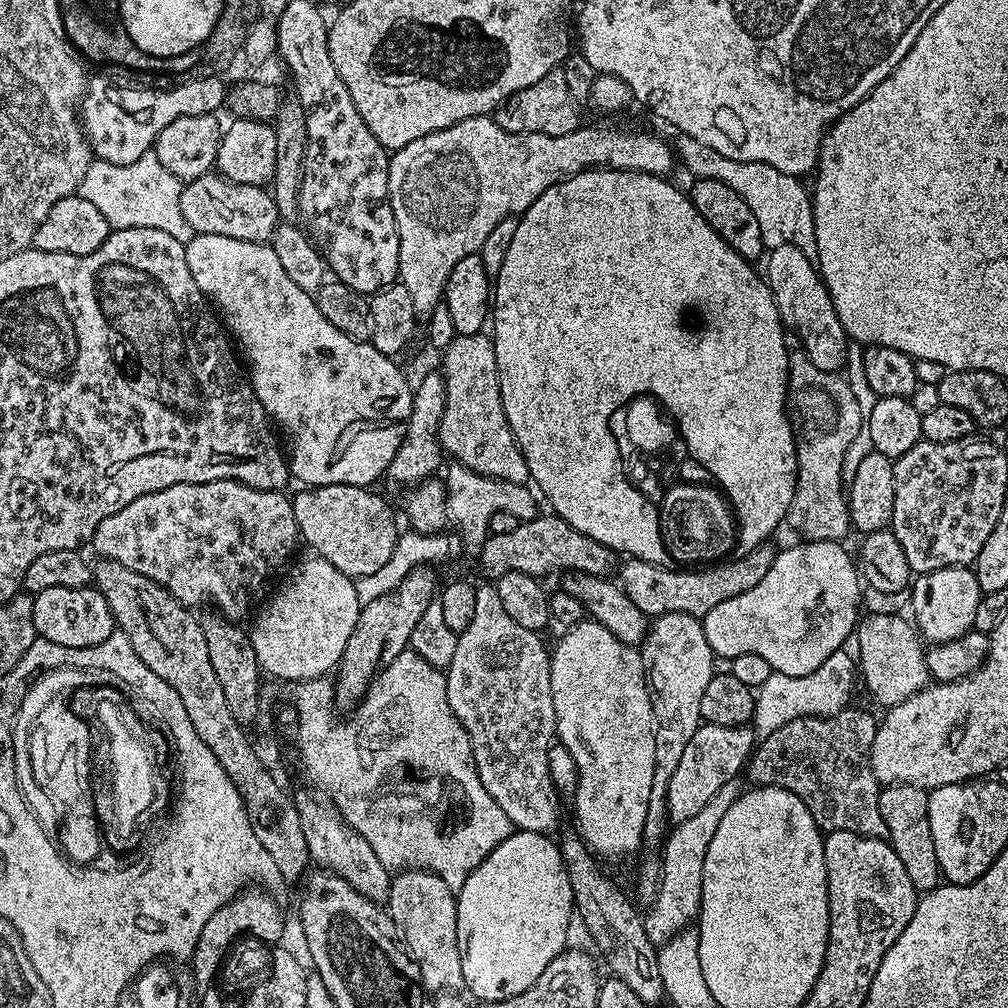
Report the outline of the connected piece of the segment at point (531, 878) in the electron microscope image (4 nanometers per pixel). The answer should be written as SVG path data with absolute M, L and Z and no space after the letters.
M513 831L456 892L462 978L467 995L477 996L477 1001L522 994L540 981L542 970L569 943L568 923L572 916L574 920L572 887L559 843L552 839L543 832Z

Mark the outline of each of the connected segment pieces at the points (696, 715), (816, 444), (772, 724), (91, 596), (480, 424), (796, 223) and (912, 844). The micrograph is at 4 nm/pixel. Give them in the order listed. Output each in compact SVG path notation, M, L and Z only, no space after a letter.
M681 612L655 617L638 651L644 663L648 691L652 694L652 718L656 729L654 786L650 786L643 847L659 849L670 831L666 798L668 779L678 767L678 761L686 750L686 742L690 742L690 738L694 738L694 734L700 729L702 694L714 674L714 653L710 642L706 642L703 623L697 617Z
M796 356L793 360L793 400L796 401L796 421L802 422L800 428L801 477L796 482L794 500L789 502L787 527L797 532L797 537L805 541L834 540L843 541L844 535L850 532L848 515L848 497L846 495L846 468L844 459L852 448L852 443L862 436L862 408L856 392L843 380L843 375L826 370L818 370L808 356Z
M840 649L830 654L822 665L809 674L788 675L772 672L762 686L755 691L754 732L764 739L781 729L786 723L800 717L828 717L838 713L850 703L854 680L858 678L858 666L855 657Z
M54 586L51 590L42 590L32 596L34 602L34 626L39 639L58 642L58 646L71 648L89 648L106 642L116 628L106 598L95 586L87 588L67 588Z
M475 332L472 336L457 336L450 342L448 348L443 349L442 356L444 356L442 375L446 386L446 406L440 423L441 449L447 455L449 452L455 463L480 476L494 476L507 484L528 484L530 477L524 455L520 453L514 434L510 430L510 422L506 422L506 414L502 410L500 379L491 335Z
M733 160L730 168L732 168L731 186L738 190L738 194L742 194L746 206L750 206L750 211L754 213L765 249L771 250L789 244L802 250L806 258L815 261L818 246L814 238L812 197L809 189L807 187L804 189L805 181L798 176L782 174L782 170L774 170L774 166L762 162Z
M890 784L881 787L878 810L882 810L882 822L886 822L886 839L891 844L894 854L898 854L917 893L933 892L940 887L942 877L938 866L938 853L934 851L934 837L930 835L928 792L909 784Z

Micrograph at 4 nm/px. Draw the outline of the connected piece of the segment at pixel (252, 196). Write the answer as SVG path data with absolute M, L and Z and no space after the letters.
M219 174L199 176L180 189L182 216L196 234L222 234L226 238L242 238L242 242L271 241L281 216L272 193L264 186L235 184Z

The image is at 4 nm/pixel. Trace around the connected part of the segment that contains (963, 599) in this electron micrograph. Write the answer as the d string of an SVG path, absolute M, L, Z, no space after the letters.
M971 567L943 568L917 575L910 585L911 592L912 612L916 615L915 631L925 641L928 639L929 645L945 644L973 631L974 614L978 610L982 593L976 573Z

